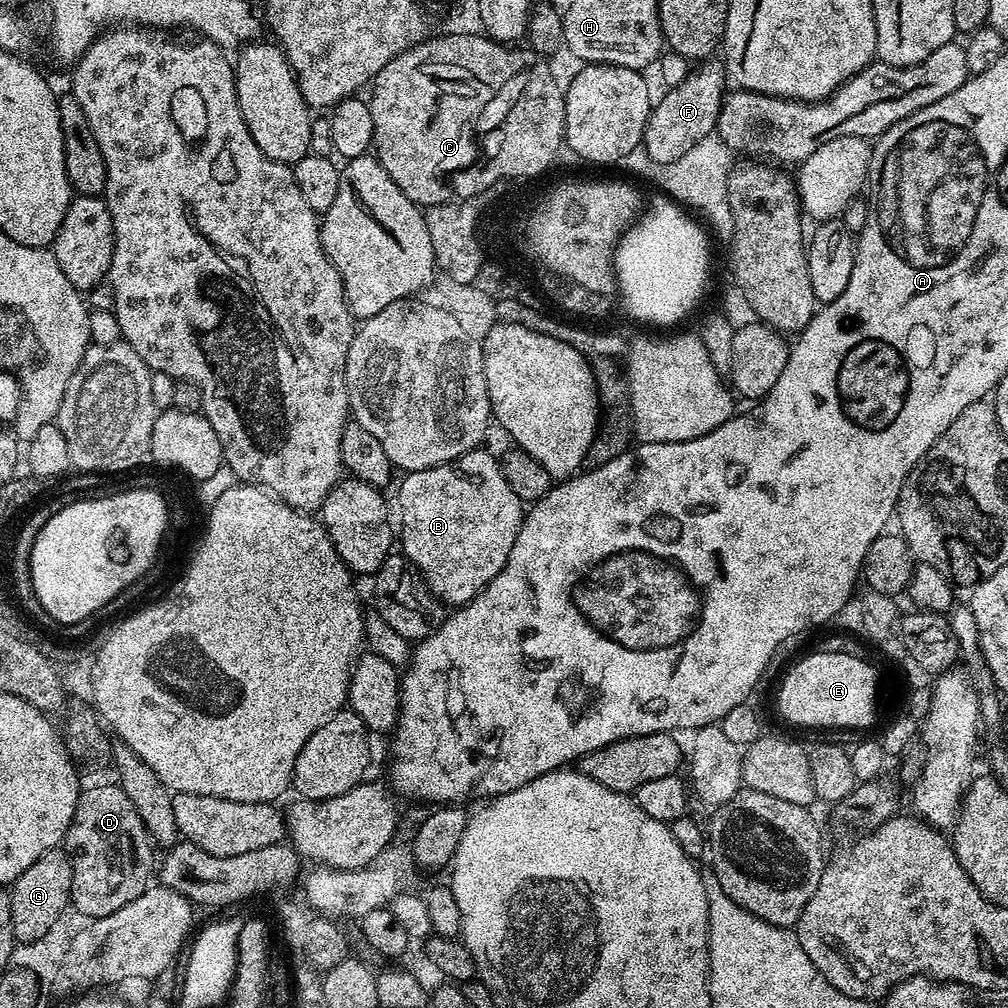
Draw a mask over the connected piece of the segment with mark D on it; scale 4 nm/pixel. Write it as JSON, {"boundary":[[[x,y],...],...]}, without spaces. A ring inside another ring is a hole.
{"boundary":[[[119,783],[96,784],[81,791],[62,847],[72,863],[70,904],[86,917],[95,918],[121,910],[150,885],[148,875],[154,872],[152,838],[138,810],[134,810],[134,802],[126,798]]]}

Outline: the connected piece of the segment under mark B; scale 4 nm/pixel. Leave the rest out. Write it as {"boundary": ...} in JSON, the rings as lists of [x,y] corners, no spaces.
{"boundary":[[[486,450],[467,452],[448,464],[410,472],[403,478],[400,524],[398,520],[398,544],[404,547],[401,548],[403,555],[423,574],[437,600],[448,606],[469,604],[507,566],[514,538],[518,538],[520,523],[524,520],[525,505],[510,490],[501,461]]]}

